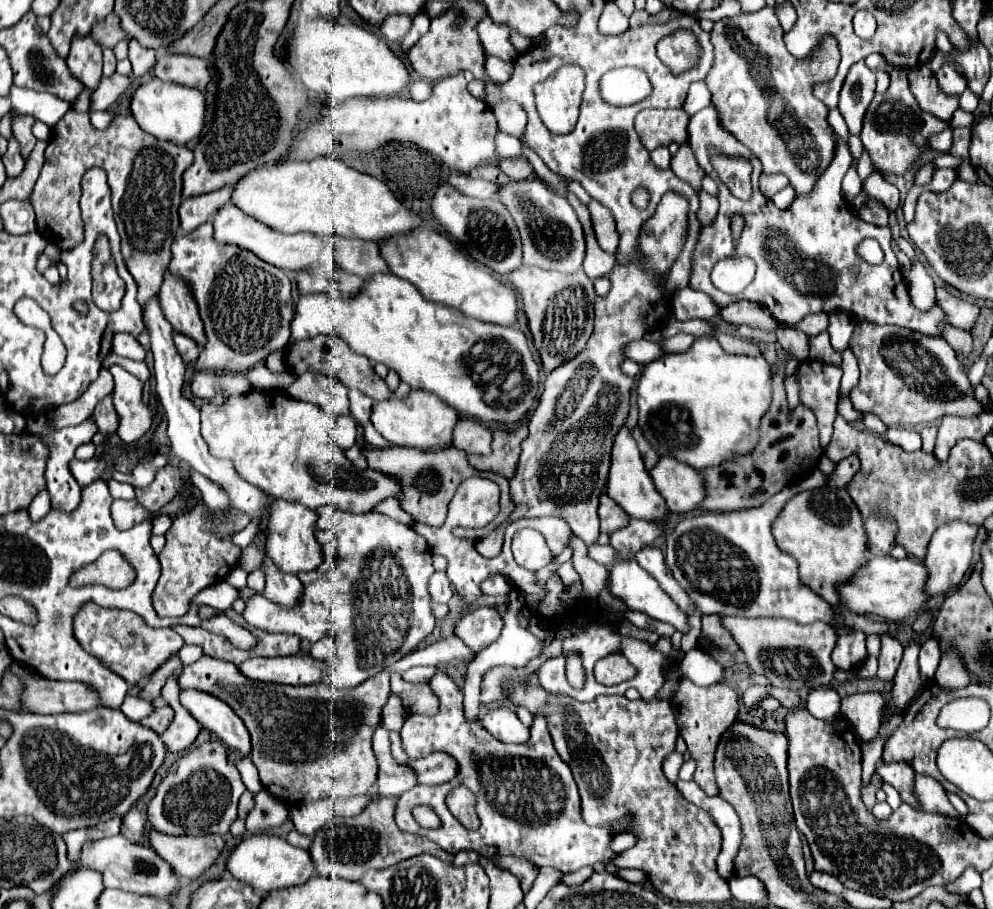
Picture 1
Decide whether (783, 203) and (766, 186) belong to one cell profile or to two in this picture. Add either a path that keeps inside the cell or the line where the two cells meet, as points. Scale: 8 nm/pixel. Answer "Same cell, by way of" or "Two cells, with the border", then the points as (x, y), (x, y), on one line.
Two cells, with the border (770, 198), (773, 197), (773, 195), (776, 195), (779, 191), (782, 191), (785, 187), (788, 187), (790, 184)

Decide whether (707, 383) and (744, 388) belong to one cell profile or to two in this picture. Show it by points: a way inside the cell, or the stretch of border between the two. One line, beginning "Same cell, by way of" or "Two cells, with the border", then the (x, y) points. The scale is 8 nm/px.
Same cell, by way of (724, 391)

